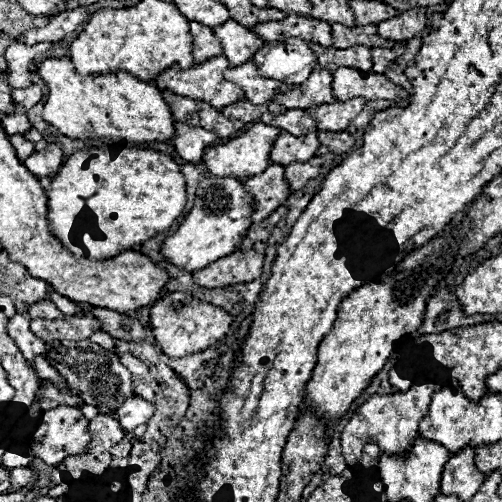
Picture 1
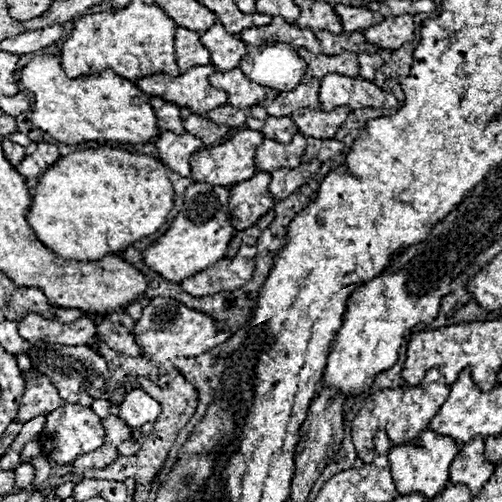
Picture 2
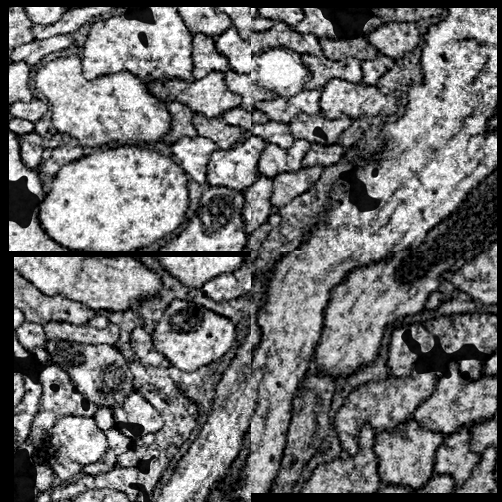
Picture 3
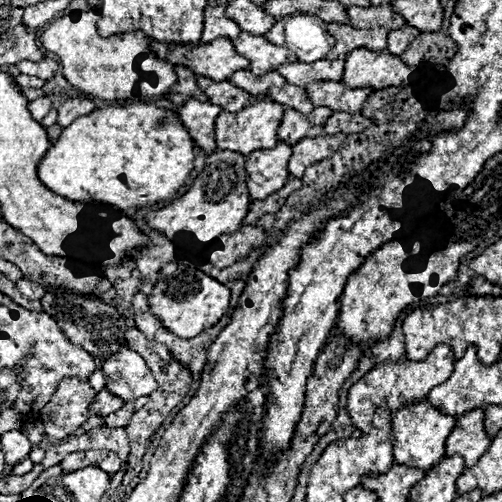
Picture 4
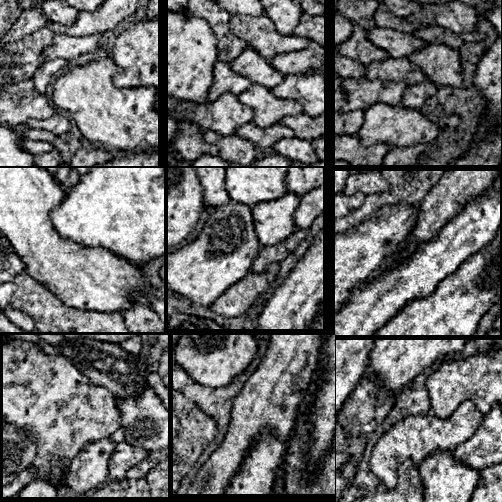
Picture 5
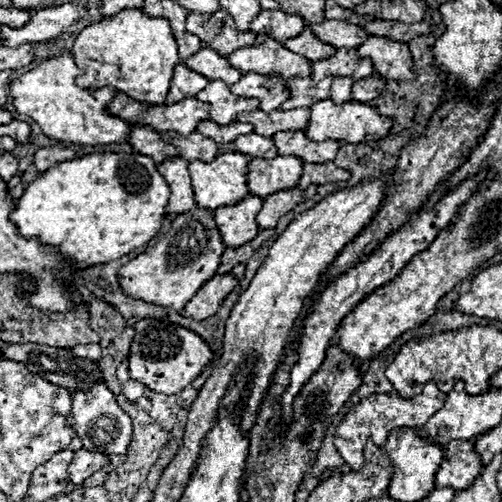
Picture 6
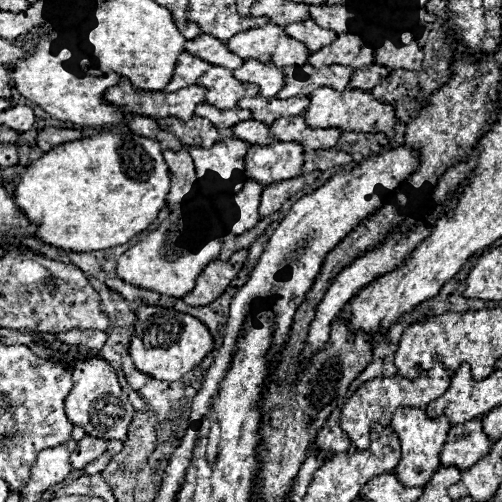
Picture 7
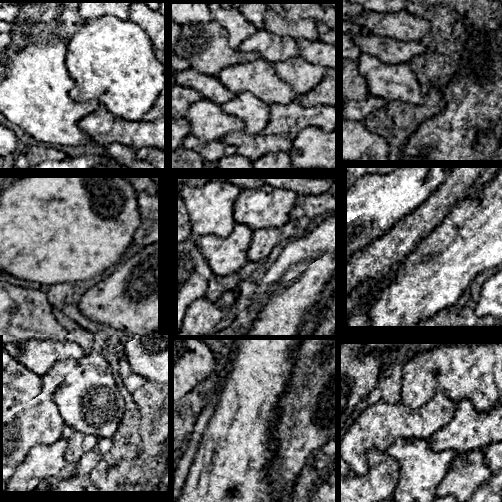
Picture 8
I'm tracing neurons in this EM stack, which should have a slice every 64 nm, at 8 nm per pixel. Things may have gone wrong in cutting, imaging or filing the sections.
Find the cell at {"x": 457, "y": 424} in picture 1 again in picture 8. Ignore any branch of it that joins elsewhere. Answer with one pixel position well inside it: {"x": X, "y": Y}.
{"x": 470, "y": 430}

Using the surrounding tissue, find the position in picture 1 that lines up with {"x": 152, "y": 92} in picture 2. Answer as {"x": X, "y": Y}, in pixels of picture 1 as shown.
{"x": 162, "y": 88}

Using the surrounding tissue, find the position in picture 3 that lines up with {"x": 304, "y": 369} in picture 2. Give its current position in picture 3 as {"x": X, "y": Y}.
{"x": 288, "y": 364}

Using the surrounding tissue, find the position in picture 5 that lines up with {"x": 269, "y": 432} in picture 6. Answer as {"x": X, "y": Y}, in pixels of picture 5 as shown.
{"x": 311, "y": 432}

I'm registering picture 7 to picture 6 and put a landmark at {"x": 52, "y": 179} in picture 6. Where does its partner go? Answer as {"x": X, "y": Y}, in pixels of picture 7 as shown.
{"x": 57, "y": 163}

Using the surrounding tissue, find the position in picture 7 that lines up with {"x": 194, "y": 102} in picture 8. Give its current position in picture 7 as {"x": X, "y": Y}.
{"x": 202, "y": 72}

